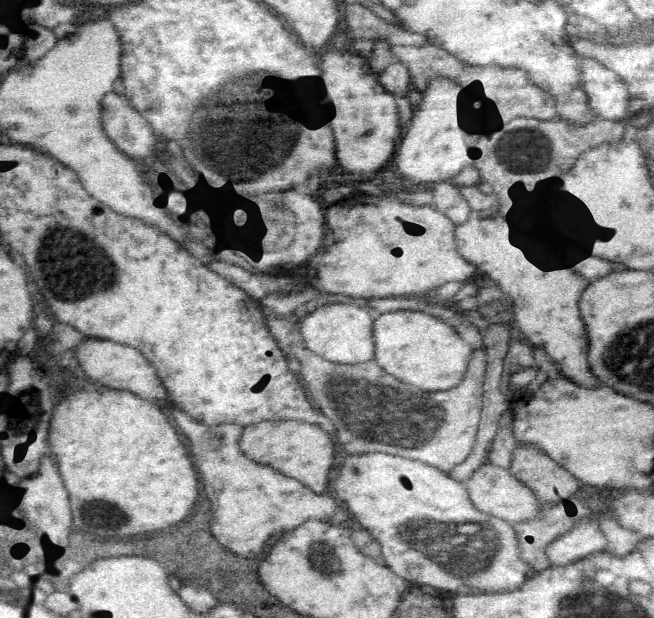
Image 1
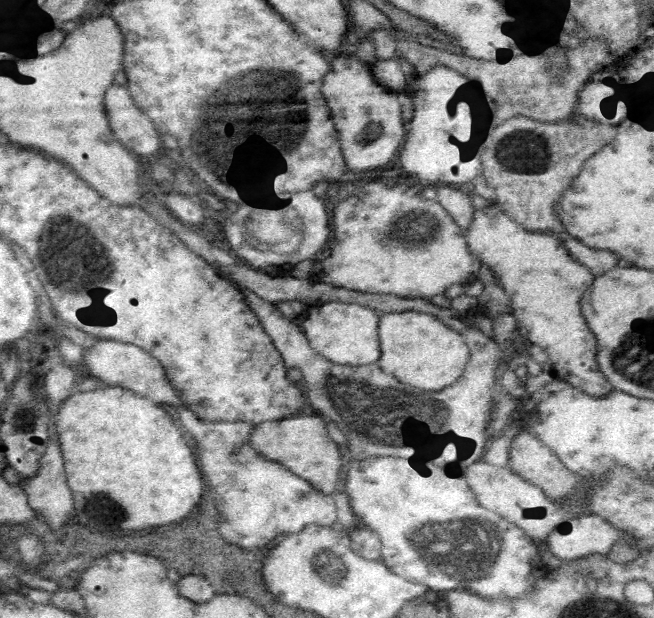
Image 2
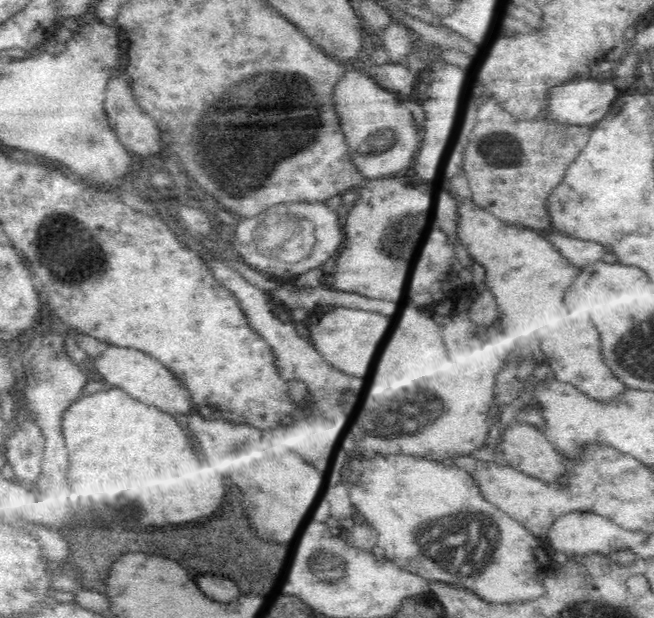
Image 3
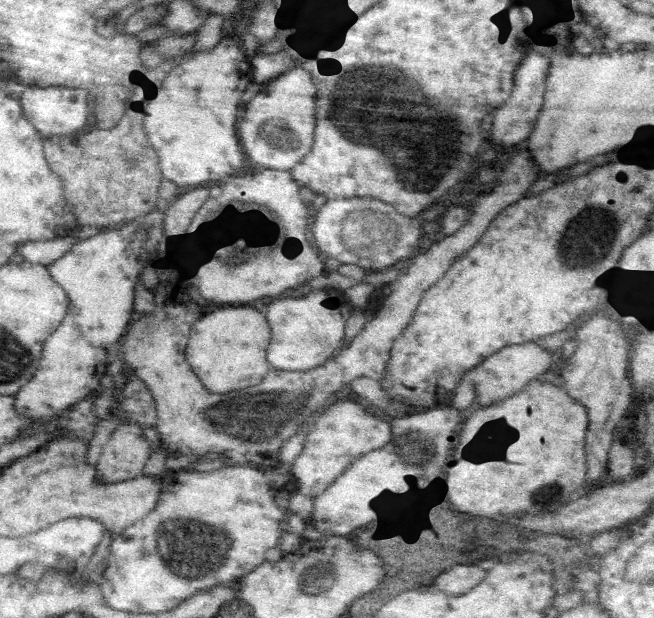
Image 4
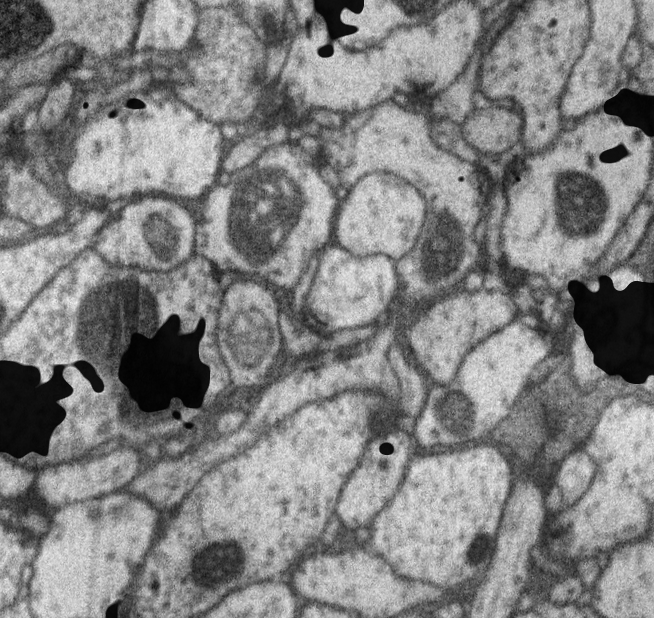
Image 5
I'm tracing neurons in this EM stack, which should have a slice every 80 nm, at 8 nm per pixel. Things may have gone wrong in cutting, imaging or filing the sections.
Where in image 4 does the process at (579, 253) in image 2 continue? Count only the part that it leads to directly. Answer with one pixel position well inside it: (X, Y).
(42, 253)

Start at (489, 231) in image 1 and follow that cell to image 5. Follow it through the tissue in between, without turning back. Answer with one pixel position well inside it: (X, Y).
(420, 61)

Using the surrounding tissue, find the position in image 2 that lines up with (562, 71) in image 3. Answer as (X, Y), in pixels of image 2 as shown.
(585, 75)

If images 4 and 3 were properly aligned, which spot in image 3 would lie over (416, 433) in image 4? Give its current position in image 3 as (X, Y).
(240, 441)

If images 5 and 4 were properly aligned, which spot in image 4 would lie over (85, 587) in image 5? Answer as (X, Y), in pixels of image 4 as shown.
(632, 104)

